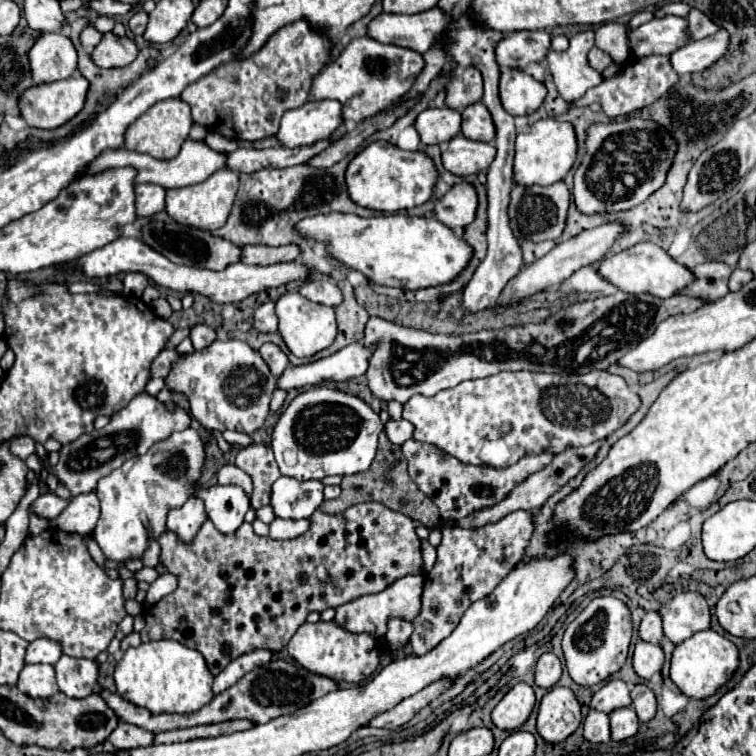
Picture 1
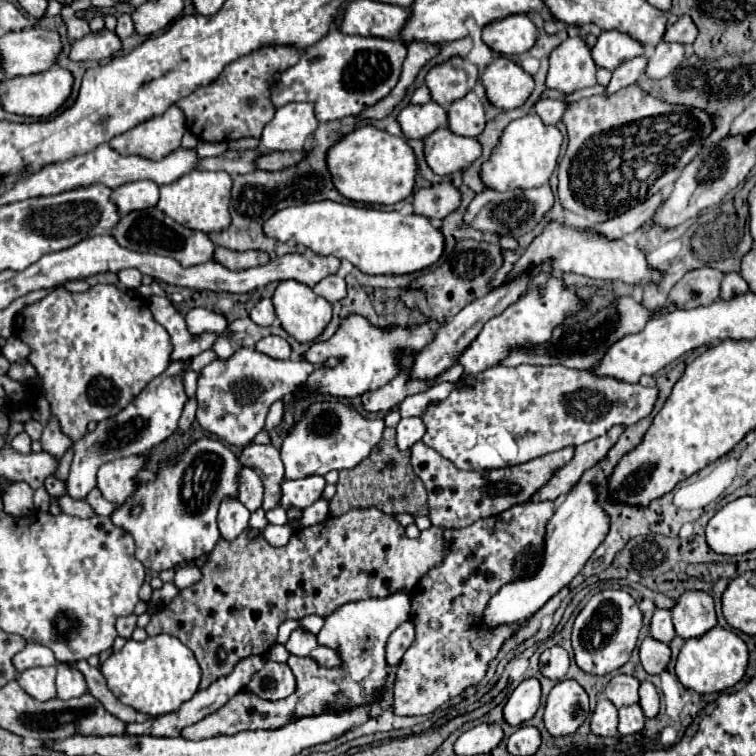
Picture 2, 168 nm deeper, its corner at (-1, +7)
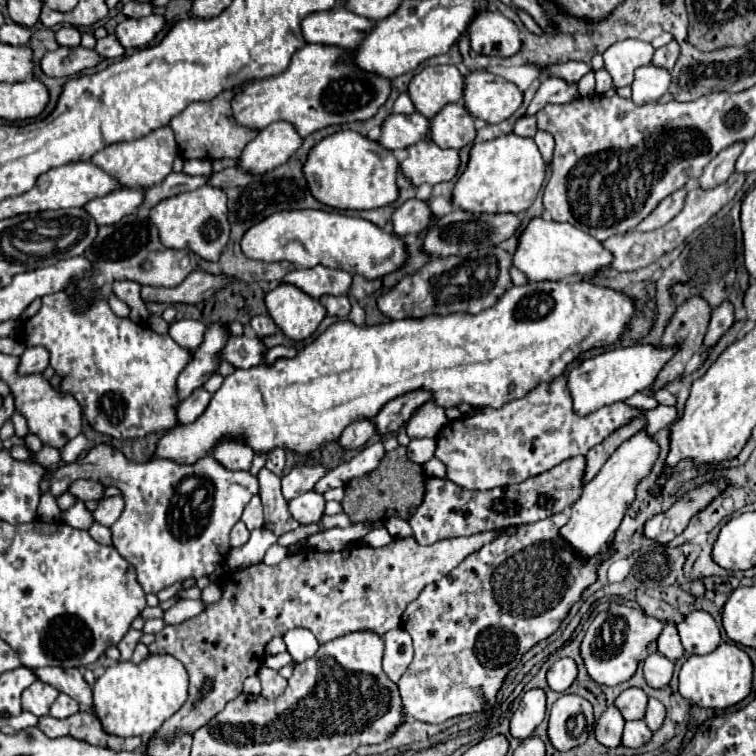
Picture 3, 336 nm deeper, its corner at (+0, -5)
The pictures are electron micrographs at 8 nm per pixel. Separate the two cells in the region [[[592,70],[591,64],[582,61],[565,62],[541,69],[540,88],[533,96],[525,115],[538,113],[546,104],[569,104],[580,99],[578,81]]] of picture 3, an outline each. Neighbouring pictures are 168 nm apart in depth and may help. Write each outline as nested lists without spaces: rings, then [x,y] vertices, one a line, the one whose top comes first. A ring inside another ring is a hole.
[[[571,61],[565,62],[565,64],[556,64],[549,67],[545,67],[541,69],[541,75],[546,76],[558,76],[568,82],[576,82],[580,81],[582,76],[585,74],[589,74],[591,68],[591,64],[580,61]]]
[[[558,76],[541,77],[540,88],[533,96],[525,115],[534,115],[538,113],[546,104],[569,104],[580,99],[581,94],[578,90],[578,83],[568,82]]]

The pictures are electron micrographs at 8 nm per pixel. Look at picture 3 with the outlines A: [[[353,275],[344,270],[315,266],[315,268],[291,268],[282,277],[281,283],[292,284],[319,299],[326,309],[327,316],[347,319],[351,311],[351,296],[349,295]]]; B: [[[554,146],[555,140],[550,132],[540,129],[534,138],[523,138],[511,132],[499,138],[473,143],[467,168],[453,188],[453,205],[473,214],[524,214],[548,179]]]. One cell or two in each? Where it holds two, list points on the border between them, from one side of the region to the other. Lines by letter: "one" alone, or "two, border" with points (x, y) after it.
A: two, border (348, 295), (346, 293), (339, 295), (324, 294), (319, 299)
B: two, border (534, 138), (533, 141), (548, 167)

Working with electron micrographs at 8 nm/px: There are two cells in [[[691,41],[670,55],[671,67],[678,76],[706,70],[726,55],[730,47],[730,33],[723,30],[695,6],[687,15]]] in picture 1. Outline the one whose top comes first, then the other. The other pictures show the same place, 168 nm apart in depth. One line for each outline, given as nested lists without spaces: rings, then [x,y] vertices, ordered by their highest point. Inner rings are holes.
[[[695,6],[687,15],[687,24],[691,40],[710,37],[721,29],[721,26],[714,23],[706,13],[703,13],[702,10],[697,9]]]
[[[720,29],[716,34],[704,39],[691,40],[687,45],[678,48],[670,55],[671,67],[678,76],[688,77],[691,74],[706,70],[726,55],[730,47],[730,33]]]

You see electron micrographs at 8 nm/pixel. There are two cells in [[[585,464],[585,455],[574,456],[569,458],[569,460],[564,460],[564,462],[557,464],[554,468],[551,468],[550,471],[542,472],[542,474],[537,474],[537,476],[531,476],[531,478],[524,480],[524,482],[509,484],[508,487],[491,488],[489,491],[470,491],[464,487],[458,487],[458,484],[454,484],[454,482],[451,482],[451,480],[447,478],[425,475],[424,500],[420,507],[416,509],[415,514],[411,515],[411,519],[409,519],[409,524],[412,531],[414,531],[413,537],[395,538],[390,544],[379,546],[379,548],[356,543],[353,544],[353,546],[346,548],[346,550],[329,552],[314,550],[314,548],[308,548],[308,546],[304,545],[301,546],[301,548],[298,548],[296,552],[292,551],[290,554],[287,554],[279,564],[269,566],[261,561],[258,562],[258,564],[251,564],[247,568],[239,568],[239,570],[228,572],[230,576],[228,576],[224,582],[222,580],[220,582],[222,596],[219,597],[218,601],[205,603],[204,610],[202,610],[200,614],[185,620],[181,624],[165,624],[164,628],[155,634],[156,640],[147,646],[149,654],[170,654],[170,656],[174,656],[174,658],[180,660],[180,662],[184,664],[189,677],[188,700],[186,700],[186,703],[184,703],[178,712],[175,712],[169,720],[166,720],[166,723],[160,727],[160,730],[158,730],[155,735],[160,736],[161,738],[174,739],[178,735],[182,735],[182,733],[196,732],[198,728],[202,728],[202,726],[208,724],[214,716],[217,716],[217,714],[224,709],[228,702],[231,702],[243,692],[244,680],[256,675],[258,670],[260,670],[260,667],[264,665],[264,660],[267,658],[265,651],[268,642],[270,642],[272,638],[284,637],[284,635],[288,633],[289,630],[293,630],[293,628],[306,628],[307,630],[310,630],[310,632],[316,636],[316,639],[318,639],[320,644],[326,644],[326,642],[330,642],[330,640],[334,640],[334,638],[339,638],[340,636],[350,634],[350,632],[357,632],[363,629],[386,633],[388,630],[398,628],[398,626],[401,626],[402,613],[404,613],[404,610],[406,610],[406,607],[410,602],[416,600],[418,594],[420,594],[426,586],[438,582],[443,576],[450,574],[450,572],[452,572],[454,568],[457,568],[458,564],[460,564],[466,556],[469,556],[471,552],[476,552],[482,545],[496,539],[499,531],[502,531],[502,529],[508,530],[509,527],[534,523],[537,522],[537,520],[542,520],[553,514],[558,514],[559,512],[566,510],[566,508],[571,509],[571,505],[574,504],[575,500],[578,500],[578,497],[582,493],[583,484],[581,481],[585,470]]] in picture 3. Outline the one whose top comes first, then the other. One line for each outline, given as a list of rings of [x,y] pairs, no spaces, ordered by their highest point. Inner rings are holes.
[[[578,455],[557,464],[550,471],[531,476],[524,482],[489,491],[470,491],[458,487],[447,478],[425,475],[425,495],[420,507],[411,515],[409,524],[413,537],[420,545],[428,546],[445,538],[466,537],[486,531],[508,530],[558,514],[571,505],[582,493],[585,455]]]
[[[486,531],[481,534],[473,534],[472,536],[445,538],[445,540],[440,540],[439,542],[435,542],[435,544],[430,544],[428,546],[420,545],[415,537],[395,538],[390,544],[379,546],[379,548],[356,543],[353,544],[353,546],[346,548],[346,550],[329,552],[314,550],[314,548],[308,548],[308,546],[304,545],[301,546],[301,548],[298,548],[296,552],[292,551],[290,554],[287,554],[279,564],[269,566],[261,561],[258,562],[258,564],[251,564],[247,568],[239,568],[239,570],[228,572],[230,576],[228,576],[224,582],[222,580],[220,582],[222,596],[219,597],[218,601],[205,603],[204,610],[202,610],[200,614],[185,620],[181,624],[165,624],[164,628],[155,634],[156,640],[147,646],[149,654],[170,654],[170,656],[174,656],[174,658],[180,660],[180,662],[184,664],[189,677],[188,700],[186,700],[186,703],[184,703],[178,712],[175,712],[169,720],[166,720],[166,723],[160,727],[160,730],[158,730],[155,735],[160,736],[161,738],[174,739],[178,735],[182,735],[182,733],[196,732],[198,728],[202,728],[202,726],[208,724],[214,716],[217,716],[217,714],[224,709],[228,702],[231,702],[243,692],[244,680],[256,675],[258,670],[260,670],[260,667],[264,665],[264,660],[267,658],[265,651],[268,642],[270,642],[272,638],[284,637],[284,635],[288,633],[289,630],[293,630],[293,628],[306,628],[307,630],[310,630],[310,632],[316,636],[316,639],[318,639],[320,644],[326,644],[326,642],[330,642],[330,640],[334,640],[334,638],[339,638],[340,636],[350,634],[350,632],[357,632],[363,629],[386,633],[388,630],[398,628],[398,626],[401,626],[402,613],[404,613],[404,610],[406,610],[406,607],[410,602],[416,600],[418,594],[420,594],[426,586],[438,582],[443,576],[450,574],[450,572],[452,572],[454,568],[457,568],[458,564],[460,564],[466,556],[469,556],[471,552],[479,550],[482,545],[496,539],[498,533],[499,531]]]

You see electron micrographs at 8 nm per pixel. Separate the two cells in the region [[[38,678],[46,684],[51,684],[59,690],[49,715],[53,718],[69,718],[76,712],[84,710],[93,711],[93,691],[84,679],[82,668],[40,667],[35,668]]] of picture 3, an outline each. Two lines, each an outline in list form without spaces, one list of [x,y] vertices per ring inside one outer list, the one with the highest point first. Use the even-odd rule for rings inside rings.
[[[48,666],[35,668],[34,673],[37,673],[42,682],[51,684],[51,686],[58,689],[59,693],[66,693],[67,696],[72,697],[82,709],[93,711],[93,691],[88,682],[82,677],[82,668]]]
[[[59,693],[59,696],[57,696],[54,703],[52,703],[49,715],[53,716],[53,718],[64,719],[69,718],[69,716],[72,716],[81,710],[82,708],[79,707],[76,700],[73,700],[72,697],[67,696],[66,693]]]

